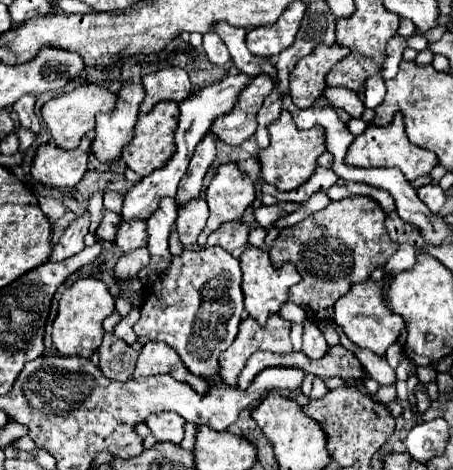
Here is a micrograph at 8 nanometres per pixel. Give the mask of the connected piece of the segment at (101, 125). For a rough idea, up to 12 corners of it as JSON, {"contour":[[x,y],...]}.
{"contour":[[125,81],[95,119],[91,151],[113,161],[131,141],[145,91]]}

